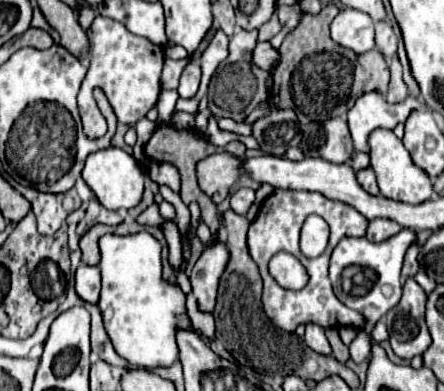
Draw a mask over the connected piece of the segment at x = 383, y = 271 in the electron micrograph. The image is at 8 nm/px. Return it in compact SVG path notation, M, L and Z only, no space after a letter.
M409 228L401 230L393 238L373 244L367 238L343 238L331 256L329 280L335 296L349 308L361 312L367 318L365 332L371 332L375 322L387 314L401 298L401 266L403 256L411 244L417 242L417 234Z

